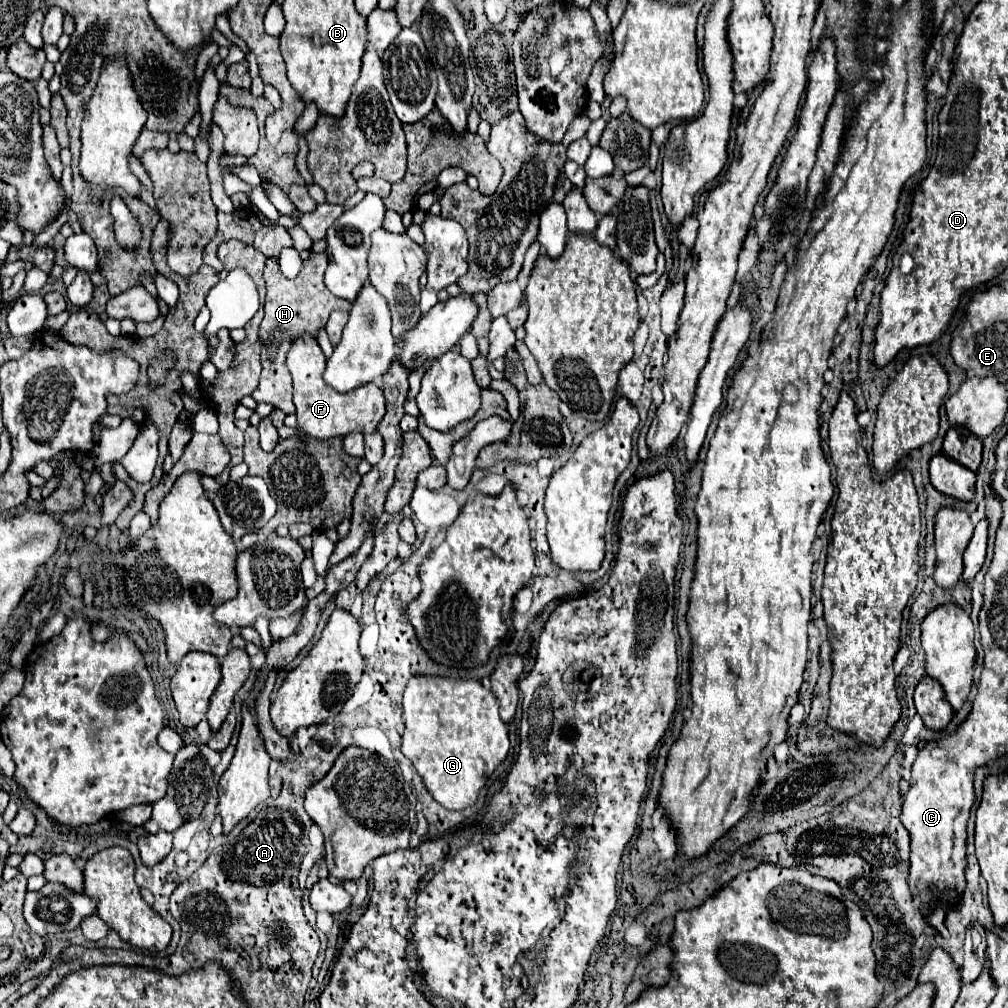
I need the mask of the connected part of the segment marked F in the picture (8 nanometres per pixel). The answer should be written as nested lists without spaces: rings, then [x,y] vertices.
[[[302,333],[300,337],[296,337],[296,341],[288,351],[286,367],[292,373],[292,381],[294,381],[294,405],[296,405],[300,431],[308,433],[314,439],[330,439],[338,435],[344,437],[354,431],[358,433],[376,431],[378,423],[386,413],[384,391],[374,383],[360,385],[358,389],[352,389],[348,393],[338,393],[330,385],[326,385],[322,379],[326,357],[310,333]]]

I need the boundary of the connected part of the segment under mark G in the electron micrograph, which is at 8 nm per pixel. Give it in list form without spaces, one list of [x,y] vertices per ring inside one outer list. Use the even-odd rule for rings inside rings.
[[[412,675],[404,691],[404,735],[402,753],[414,763],[424,785],[432,797],[446,809],[466,809],[476,803],[478,791],[484,787],[488,775],[508,755],[508,729],[498,713],[498,699],[480,681],[474,679],[452,679],[440,675]]]

